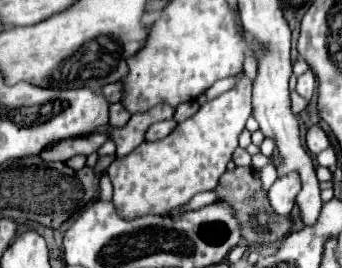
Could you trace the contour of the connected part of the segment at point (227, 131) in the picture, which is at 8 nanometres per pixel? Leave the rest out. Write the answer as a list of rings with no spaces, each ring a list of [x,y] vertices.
[[[238,74],[238,78],[240,82],[236,88],[202,104],[200,110],[192,118],[180,122],[172,134],[156,142],[142,142],[128,156],[116,158],[110,164],[108,176],[114,186],[112,204],[118,216],[124,220],[148,214],[166,216],[174,208],[188,204],[194,194],[218,186],[220,176],[226,172],[238,148],[238,136],[252,114],[252,82],[244,74]]]

